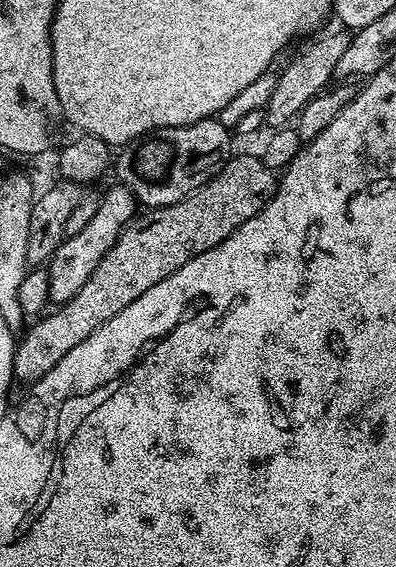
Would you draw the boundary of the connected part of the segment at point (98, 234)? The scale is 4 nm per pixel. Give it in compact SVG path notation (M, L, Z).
M123 185L115 186L100 195L98 210L90 222L79 233L64 238L62 245L58 245L58 249L48 260L46 270L50 277L49 304L67 303L69 299L75 297L78 289L82 289L82 285L90 281L90 273L98 269L102 257L110 253L114 241L118 241L118 237L123 233L124 226L131 223L137 214L138 204L131 189Z

